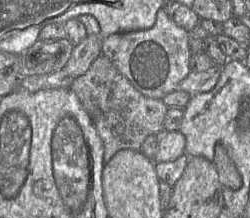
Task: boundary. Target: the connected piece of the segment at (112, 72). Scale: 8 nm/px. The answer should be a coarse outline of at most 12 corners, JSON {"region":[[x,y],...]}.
{"region":[[104,54],[70,89],[102,140],[104,164],[165,132],[165,103]]}

